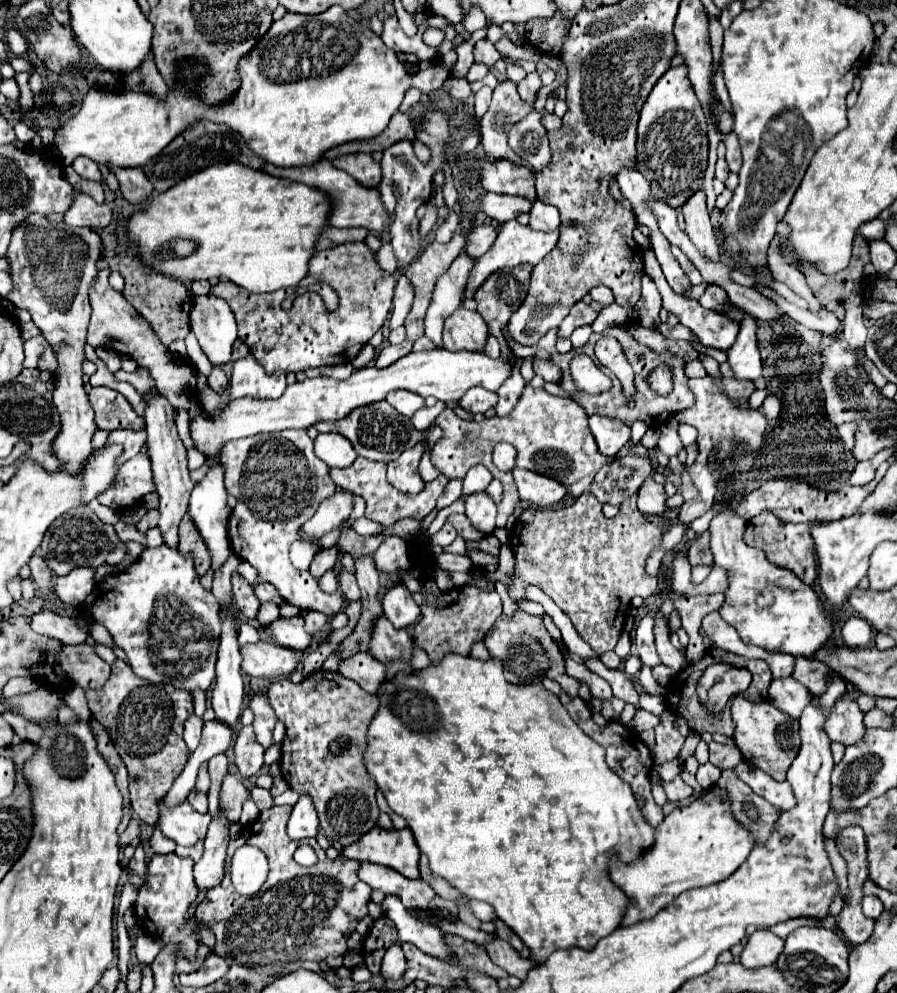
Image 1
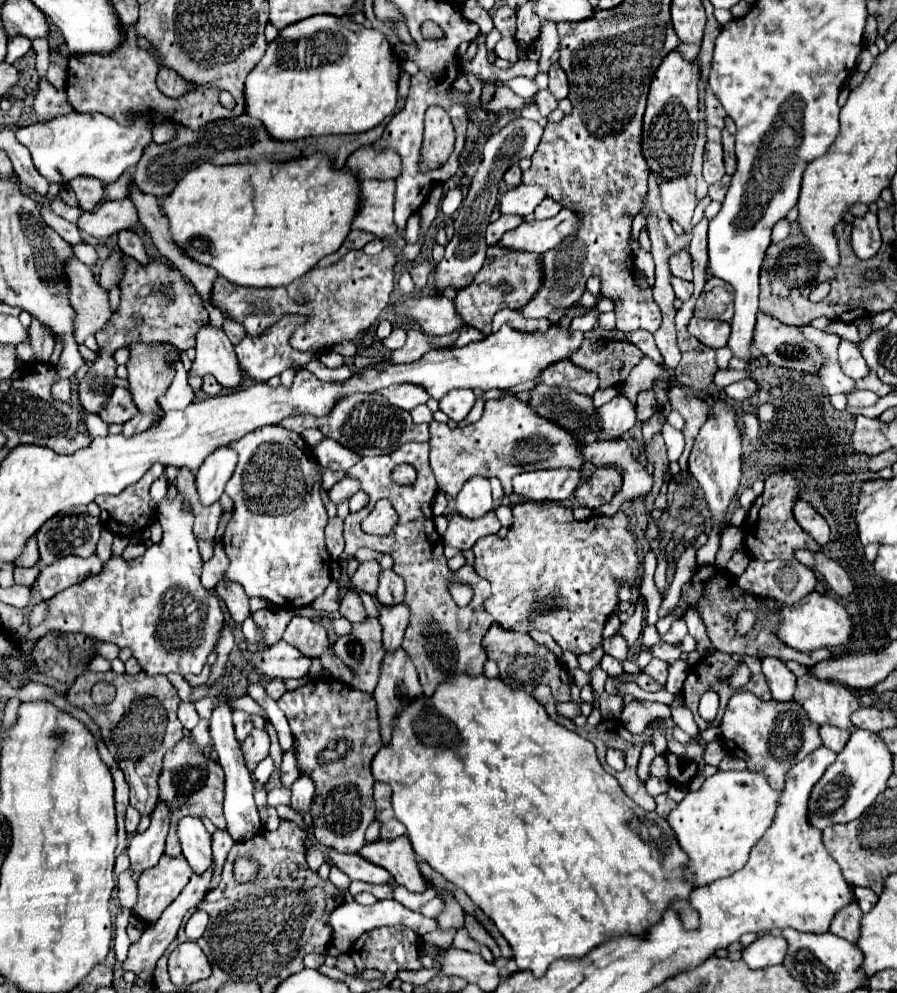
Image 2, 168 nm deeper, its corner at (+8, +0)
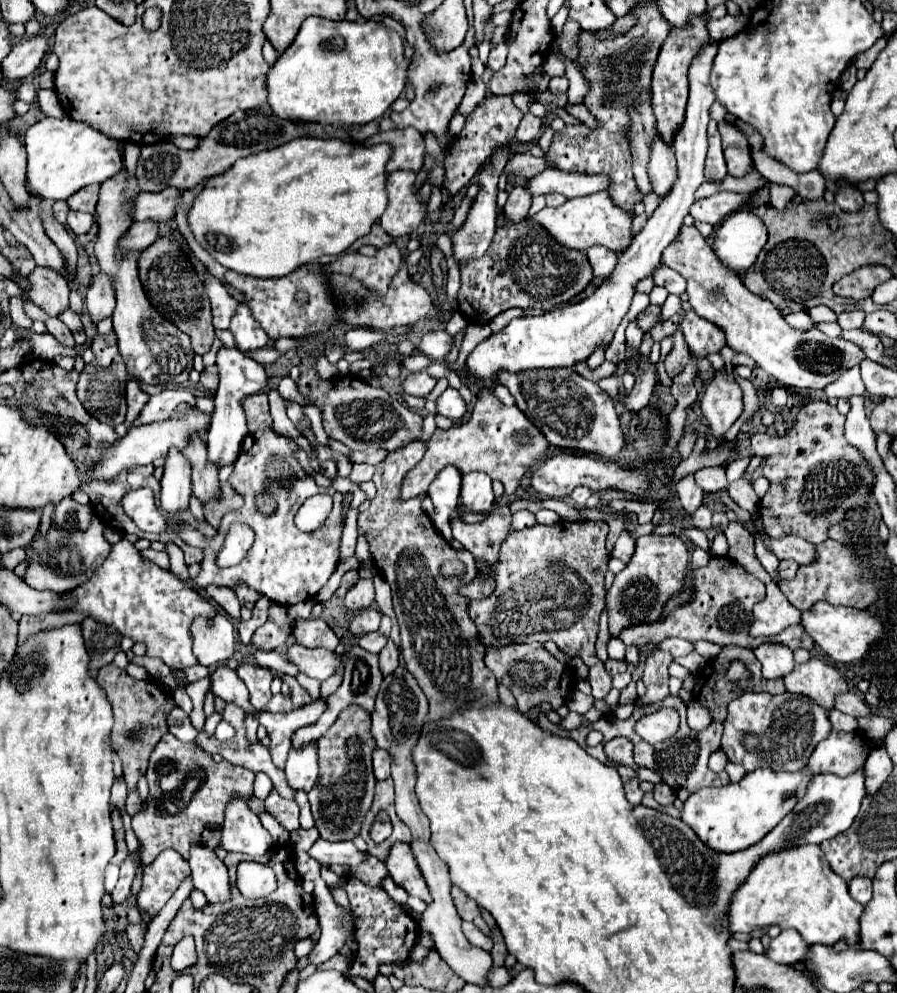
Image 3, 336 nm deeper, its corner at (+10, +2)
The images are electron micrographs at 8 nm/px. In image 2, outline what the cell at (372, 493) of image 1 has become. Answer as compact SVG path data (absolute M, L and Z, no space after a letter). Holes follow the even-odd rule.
M407 443L399 447L399 451L393 451L391 455L363 457L355 467L347 471L347 475L361 481L361 489L371 499L367 507L373 507L379 499L389 499L399 515L397 525L387 537L363 533L361 521L363 517L367 517L369 511L367 507L347 517L345 553L353 557L361 547L369 547L381 553L389 553L393 557L393 571L405 581L403 603L409 607L409 625L401 647L407 651L407 657L415 663L425 695L431 697L435 693L435 687L439 687L439 683L447 679L455 679L457 675L471 675L471 677L483 675L487 653L483 653L481 639L493 623L491 615L483 609L483 601L487 599L487 595L491 595L491 585L485 579L481 581L481 577L475 573L471 565L463 565L457 571L451 571L447 567L447 557L443 555L443 539L435 531L433 511L431 511L433 497L437 495L437 483L429 467L429 443ZM401 463L413 465L417 471L417 479L415 483L411 483L411 487L403 487L391 479L391 471ZM447 579L463 579L473 587L475 595L467 607L461 609L455 605L447 589L449 583Z

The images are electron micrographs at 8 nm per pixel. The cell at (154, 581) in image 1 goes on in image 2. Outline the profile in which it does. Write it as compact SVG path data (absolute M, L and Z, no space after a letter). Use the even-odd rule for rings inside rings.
M177 493L175 499L167 495L159 505L159 515L163 527L163 541L159 545L151 545L143 557L131 561L113 555L105 563L101 573L91 575L83 583L71 585L59 595L47 599L45 621L29 631L29 641L25 641L25 637L19 639L19 645L31 649L35 645L35 639L45 635L47 631L83 633L105 643L129 647L133 651L133 657L139 661L141 669L147 675L199 673L207 661L207 655L215 649L215 637L223 627L223 611L219 599L211 595L199 581L203 561L197 549L197 539L193 535L193 515L191 511L187 511L187 503L183 503L183 495Z

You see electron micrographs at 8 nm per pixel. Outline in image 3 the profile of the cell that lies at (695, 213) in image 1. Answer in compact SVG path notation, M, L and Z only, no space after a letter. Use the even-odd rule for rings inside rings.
M655 137L651 145L651 159L649 159L649 179L653 191L659 199L667 197L677 181L677 161L673 149L661 145L661 139Z

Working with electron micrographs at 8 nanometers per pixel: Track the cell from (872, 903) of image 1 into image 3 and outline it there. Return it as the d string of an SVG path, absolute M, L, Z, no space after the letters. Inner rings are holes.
M853 877L853 881L849 881L849 893L855 901L859 901L861 905L867 905L871 901L871 879L867 877Z

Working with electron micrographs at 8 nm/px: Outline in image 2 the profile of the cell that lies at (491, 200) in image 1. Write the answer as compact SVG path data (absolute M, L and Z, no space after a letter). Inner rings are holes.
M519 185L515 189L509 189L507 193L501 195L499 201L499 211L503 215L507 213L517 213L517 215L529 215L535 211L535 207L547 197L547 191L539 185Z

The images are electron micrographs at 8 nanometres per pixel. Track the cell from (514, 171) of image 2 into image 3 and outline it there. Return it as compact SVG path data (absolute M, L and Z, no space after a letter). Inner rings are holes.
M517 153L509 165L505 167L505 175L519 175L519 177L533 177L537 173L541 173L545 169L545 161L543 159L537 159L529 153Z

